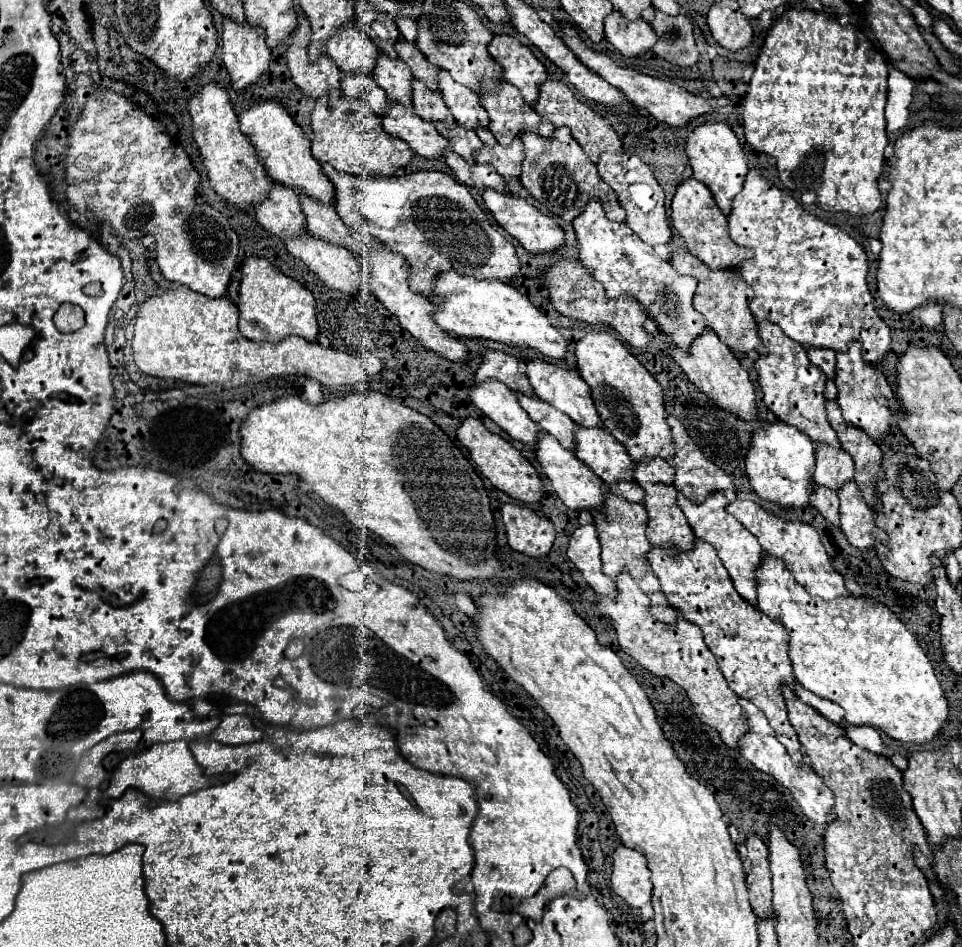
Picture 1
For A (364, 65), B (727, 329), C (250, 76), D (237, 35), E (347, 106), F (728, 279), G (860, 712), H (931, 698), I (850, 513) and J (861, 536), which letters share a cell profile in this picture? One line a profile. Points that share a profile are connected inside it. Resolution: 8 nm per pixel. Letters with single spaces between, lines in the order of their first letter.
A
B F
C D
E
G H
I J

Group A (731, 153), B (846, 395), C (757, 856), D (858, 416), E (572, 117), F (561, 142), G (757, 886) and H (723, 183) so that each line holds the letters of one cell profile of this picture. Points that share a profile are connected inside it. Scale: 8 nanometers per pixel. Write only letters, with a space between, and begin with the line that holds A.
A H
B D
C G
E
F

